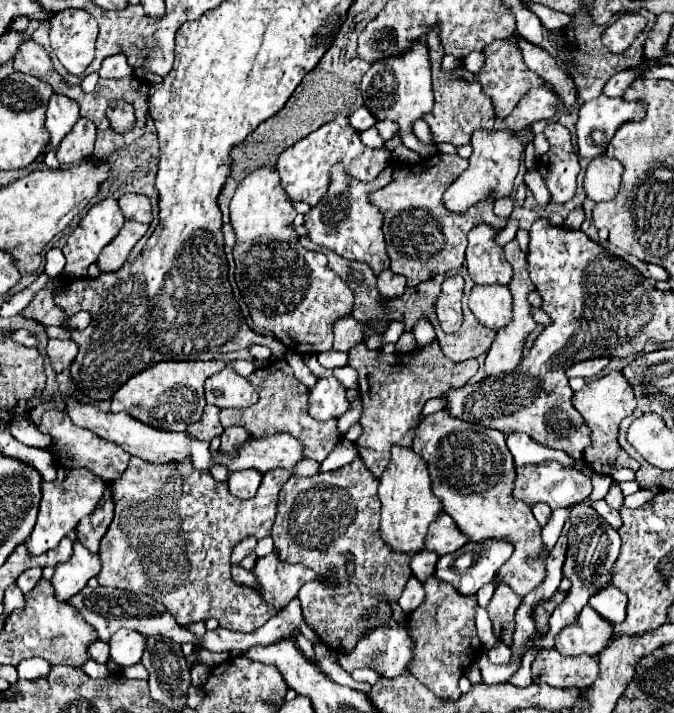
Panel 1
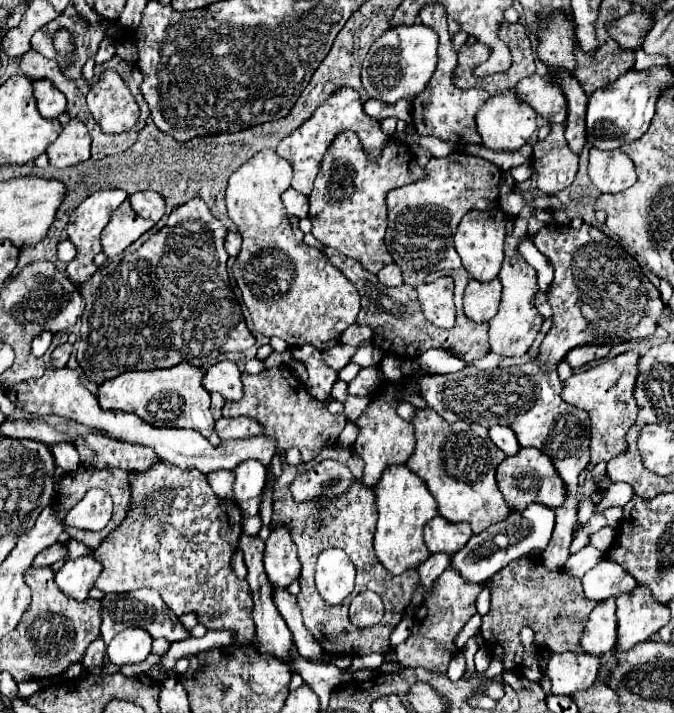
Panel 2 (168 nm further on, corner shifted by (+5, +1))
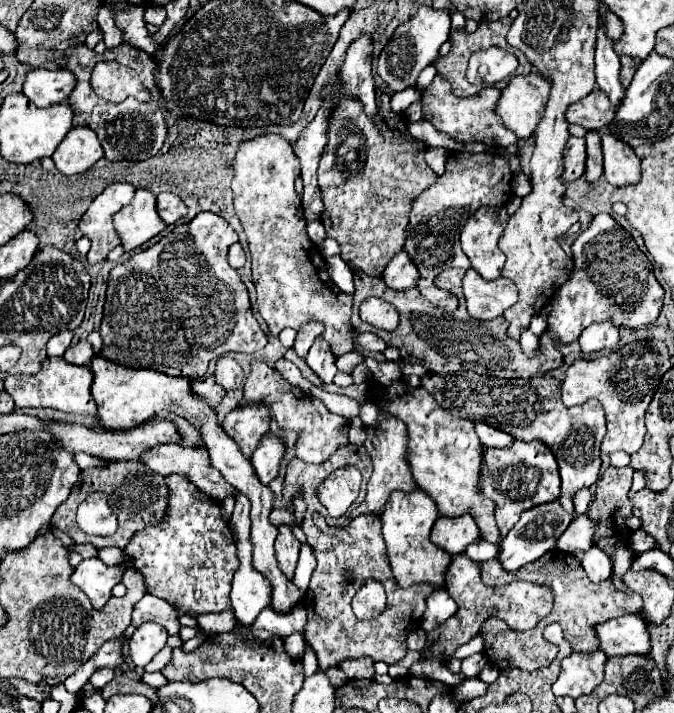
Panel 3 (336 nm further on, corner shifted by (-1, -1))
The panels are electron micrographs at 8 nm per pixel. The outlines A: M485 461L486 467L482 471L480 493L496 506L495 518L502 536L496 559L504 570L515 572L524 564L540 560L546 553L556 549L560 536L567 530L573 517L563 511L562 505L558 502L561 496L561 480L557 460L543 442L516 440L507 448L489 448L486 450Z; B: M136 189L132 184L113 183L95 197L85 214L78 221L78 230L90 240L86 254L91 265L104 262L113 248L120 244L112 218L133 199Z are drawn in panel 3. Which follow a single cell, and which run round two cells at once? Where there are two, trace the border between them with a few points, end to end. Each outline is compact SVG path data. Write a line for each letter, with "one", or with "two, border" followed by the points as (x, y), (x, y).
A: two, border (557, 501), (541, 503), (524, 510), (503, 537)
B: one

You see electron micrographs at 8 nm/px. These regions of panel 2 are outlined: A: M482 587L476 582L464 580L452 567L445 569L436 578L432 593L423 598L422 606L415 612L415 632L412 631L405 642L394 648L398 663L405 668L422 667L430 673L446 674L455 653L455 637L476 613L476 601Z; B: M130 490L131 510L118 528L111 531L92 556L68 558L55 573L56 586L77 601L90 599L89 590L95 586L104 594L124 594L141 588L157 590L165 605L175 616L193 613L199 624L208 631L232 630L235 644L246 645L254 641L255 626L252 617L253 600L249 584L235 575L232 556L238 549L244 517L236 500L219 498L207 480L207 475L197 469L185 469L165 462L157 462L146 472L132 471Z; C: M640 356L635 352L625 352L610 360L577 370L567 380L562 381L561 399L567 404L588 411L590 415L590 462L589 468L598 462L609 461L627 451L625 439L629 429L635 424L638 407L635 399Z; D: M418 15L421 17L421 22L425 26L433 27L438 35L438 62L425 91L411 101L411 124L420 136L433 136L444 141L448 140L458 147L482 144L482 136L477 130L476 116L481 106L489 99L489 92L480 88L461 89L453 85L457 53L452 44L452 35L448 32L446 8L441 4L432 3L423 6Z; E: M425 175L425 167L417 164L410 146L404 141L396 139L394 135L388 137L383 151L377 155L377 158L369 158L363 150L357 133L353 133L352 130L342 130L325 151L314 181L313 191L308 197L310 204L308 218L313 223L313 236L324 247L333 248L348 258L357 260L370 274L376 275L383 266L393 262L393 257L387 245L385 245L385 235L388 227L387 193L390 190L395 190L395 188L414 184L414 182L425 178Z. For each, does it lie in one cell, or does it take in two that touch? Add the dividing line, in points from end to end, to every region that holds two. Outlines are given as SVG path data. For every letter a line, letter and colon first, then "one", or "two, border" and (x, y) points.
A: one
B: two, border (92, 554), (101, 564), (101, 571), (94, 581), (94, 585)
C: one
D: one
E: one

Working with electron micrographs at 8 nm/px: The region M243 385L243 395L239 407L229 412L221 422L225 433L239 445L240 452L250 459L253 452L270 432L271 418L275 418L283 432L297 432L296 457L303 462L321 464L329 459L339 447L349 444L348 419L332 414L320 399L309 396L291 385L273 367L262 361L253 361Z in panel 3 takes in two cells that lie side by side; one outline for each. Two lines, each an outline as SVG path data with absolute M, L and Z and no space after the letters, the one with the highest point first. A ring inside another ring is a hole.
M253 361L243 385L241 402L244 405L266 406L283 432L297 432L296 457L303 462L321 464L329 459L339 447L349 444L348 419L332 414L320 399L309 396L291 385L273 367L262 361Z
M241 404L229 412L220 425L239 445L242 455L250 459L258 444L270 432L271 418L266 406Z

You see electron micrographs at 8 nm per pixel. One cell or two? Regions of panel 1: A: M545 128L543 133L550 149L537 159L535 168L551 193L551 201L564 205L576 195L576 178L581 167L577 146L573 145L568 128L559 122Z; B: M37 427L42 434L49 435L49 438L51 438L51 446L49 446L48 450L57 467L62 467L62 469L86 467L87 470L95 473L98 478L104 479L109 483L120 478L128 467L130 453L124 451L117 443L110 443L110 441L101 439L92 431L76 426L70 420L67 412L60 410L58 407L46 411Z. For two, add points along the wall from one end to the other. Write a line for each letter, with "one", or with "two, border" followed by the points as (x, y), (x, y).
A: one
B: one

